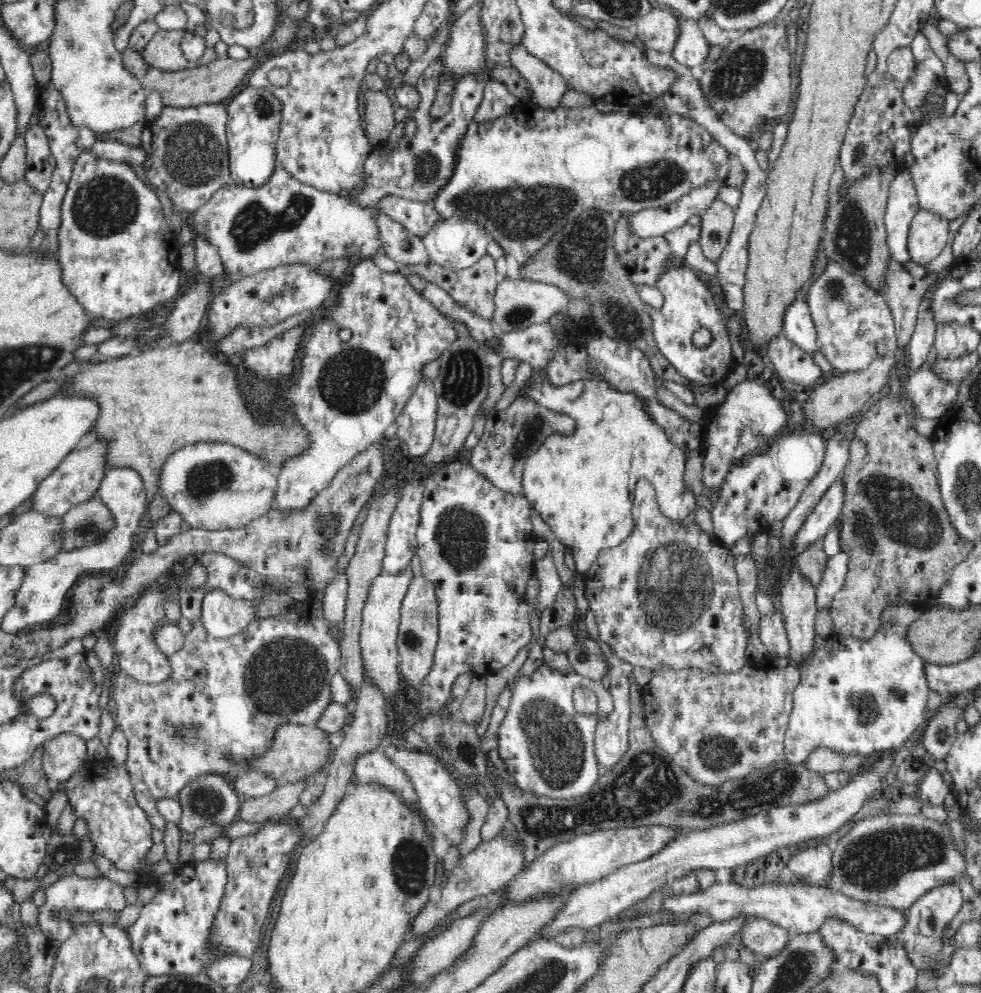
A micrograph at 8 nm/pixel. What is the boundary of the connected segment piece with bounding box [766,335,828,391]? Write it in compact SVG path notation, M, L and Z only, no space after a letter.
M784 335L771 342L769 354L766 356L769 365L774 370L777 381L790 387L805 391L828 377L818 367L812 353L800 349L794 342L787 340Z

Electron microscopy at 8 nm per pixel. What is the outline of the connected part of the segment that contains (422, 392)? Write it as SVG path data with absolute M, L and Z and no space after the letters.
M423 376L416 392L396 418L393 431L404 443L409 458L424 456L434 442L437 396L432 384L432 380Z

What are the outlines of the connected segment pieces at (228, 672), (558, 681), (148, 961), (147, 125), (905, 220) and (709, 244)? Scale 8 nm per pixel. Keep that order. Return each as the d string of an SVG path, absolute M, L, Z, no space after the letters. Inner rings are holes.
M310 600L296 601L293 606L284 614L269 616L266 621L264 618L252 620L243 631L234 636L222 639L208 635L203 628L201 618L192 620L192 630L185 635L185 643L182 650L173 654L170 659L171 675L159 683L139 683L125 672L116 672L113 677L112 708L115 722L123 730L127 740L127 758L125 769L132 779L145 782L154 799L177 799L180 790L188 786L190 780L202 776L204 773L215 773L234 782L239 777L244 776L252 769L252 764L259 757L264 756L273 745L274 736L281 725L296 723L304 726L316 726L317 722L325 714L325 710L333 703L333 689L330 686L331 679L341 668L340 654L341 646L338 638L332 634L332 628L328 624L325 613L322 614L322 604L320 602L310 602Z
M540 666L532 674L518 679L512 689L509 707L498 728L498 750L508 773L516 780L523 793L545 797L554 801L589 794L601 774L595 747L594 733L597 720L613 709L611 692L600 682L581 677L578 673L564 674ZM576 686L592 688L598 699L600 716L578 714L572 704Z
M198 855L189 865L183 865L170 884L162 887L152 899L143 905L136 922L124 930L130 941L132 952L138 958L148 975L197 975L203 972L203 964L217 961L215 953L204 948L204 939L212 928L215 912L225 891L227 883L226 860L214 861Z
M225 103L186 107L184 109L164 106L156 120L144 122L144 128L142 128L142 134L139 137L141 148L147 154L147 159L143 163L144 175L150 184L166 192L173 202L173 208L185 216L198 210L198 207L208 202L218 189L231 182L226 132L228 117Z
M904 167L892 179L885 213L886 242L893 260L900 265L912 259L907 238L914 215L920 209L910 169Z
M716 199L701 214L699 244L703 255L713 263L725 252L733 232L735 210L720 199Z

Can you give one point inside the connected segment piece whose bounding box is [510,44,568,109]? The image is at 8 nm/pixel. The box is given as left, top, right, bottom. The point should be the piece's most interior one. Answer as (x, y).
(548, 87)

